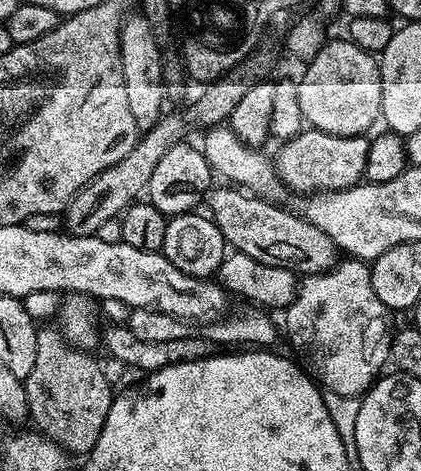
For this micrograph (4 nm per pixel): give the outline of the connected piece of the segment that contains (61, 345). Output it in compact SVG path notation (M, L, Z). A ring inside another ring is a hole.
M40 327L36 330L34 371L23 378L28 417L36 424L33 426L72 455L91 454L112 406L114 388L92 356L91 352L71 345L59 328Z

